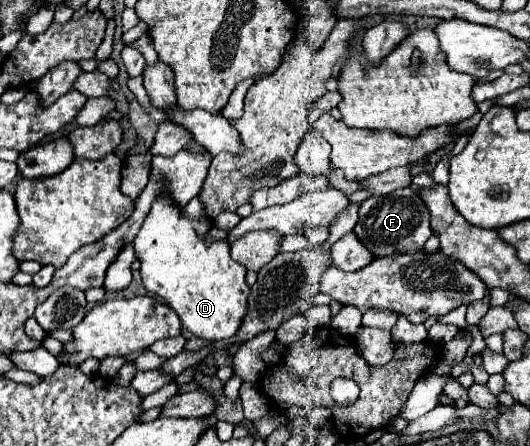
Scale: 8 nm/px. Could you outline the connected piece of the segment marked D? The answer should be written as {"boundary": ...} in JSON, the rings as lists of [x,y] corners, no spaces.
{"boundary":[[[160,193],[156,201],[152,203],[132,245],[134,245],[136,259],[140,261],[142,285],[146,287],[146,291],[162,297],[176,311],[184,329],[188,329],[190,333],[206,341],[216,341],[216,339],[230,339],[232,335],[236,335],[248,309],[246,299],[250,295],[250,287],[246,285],[246,279],[244,279],[246,267],[230,257],[230,247],[224,239],[210,237],[208,233],[210,229],[212,229],[210,219],[186,217],[184,211],[176,207],[166,193]]]}

